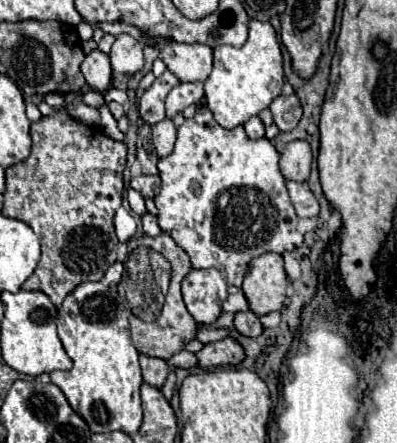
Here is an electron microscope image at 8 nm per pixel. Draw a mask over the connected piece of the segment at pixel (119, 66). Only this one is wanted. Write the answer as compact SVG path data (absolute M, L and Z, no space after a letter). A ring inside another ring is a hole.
M127 33L117 35L117 41L111 47L109 59L111 59L113 73L135 75L137 71L143 69L143 43L139 43Z

